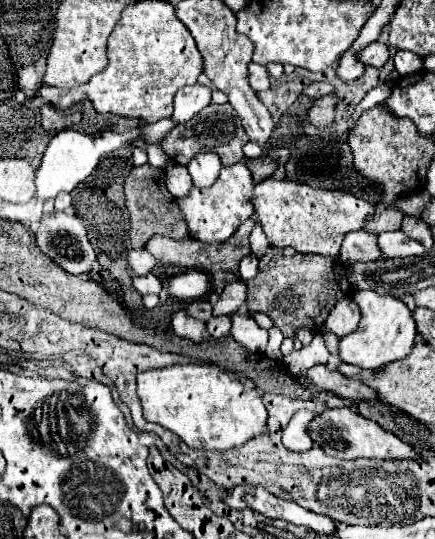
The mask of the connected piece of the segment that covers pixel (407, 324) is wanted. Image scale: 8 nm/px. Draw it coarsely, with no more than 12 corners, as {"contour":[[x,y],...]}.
{"contour":[[356,292],[362,314],[340,358],[378,370],[406,358],[416,324],[390,294]]}

